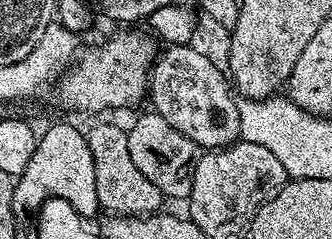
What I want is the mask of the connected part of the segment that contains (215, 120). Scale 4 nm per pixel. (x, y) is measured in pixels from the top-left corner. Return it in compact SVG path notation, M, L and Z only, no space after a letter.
M194 45L164 46L149 72L149 103L151 99L154 114L165 117L177 133L185 133L200 149L222 149L240 142L239 105L224 68L210 57Z

